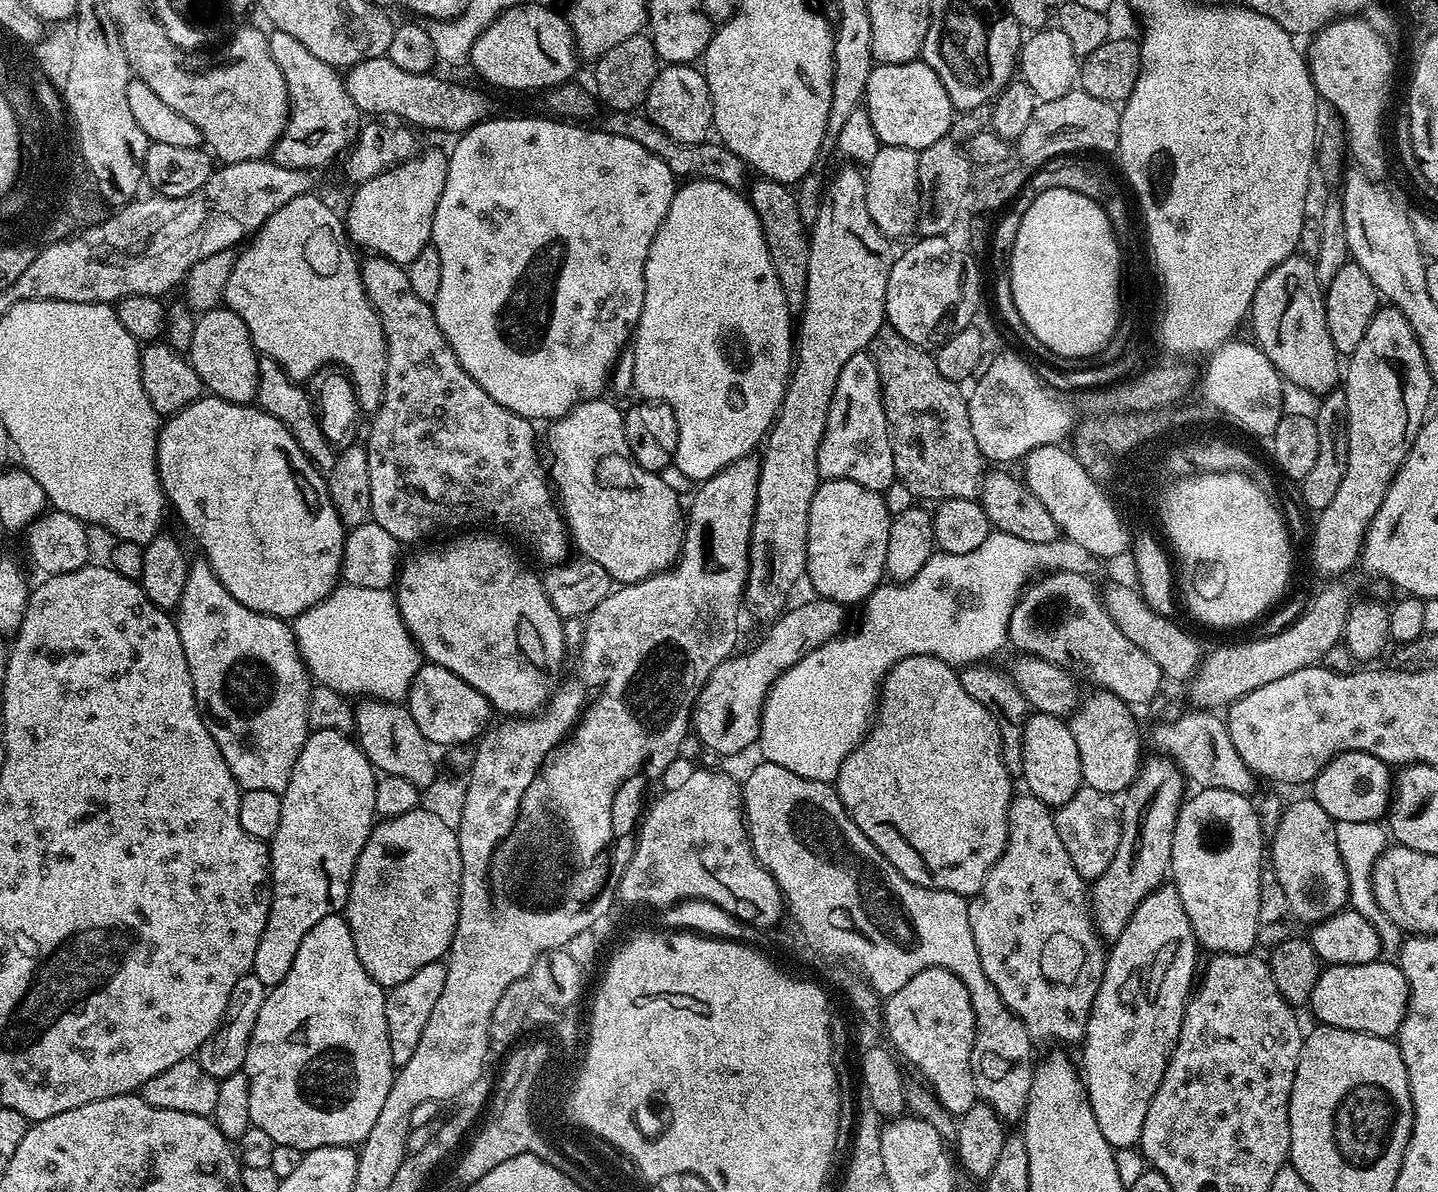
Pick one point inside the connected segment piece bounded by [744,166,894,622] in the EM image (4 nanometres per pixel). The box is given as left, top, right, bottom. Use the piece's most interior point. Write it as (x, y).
(850, 260)

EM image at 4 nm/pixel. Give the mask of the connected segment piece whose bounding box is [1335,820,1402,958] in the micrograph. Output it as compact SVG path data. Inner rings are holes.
M1375 820L1370 822L1335 822L1335 826L1336 845L1340 855L1340 866L1344 870L1348 904L1351 911L1362 914L1362 918L1366 918L1368 923L1372 925L1376 937L1380 940L1381 953L1388 958L1395 957L1399 953L1402 943L1402 929L1392 920L1386 918L1378 906L1372 890L1372 870L1376 865L1377 858L1386 847L1385 829Z

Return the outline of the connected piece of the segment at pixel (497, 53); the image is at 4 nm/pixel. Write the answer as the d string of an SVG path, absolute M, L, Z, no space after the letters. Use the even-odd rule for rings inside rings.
M526 2L522 6L507 8L493 24L488 25L486 30L474 42L470 65L488 84L496 88L509 88L512 92L532 92L535 88L547 90L562 84L569 83L576 72L578 65L578 53L576 40L572 37L572 27L567 19L560 16L552 8L544 4L532 4Z

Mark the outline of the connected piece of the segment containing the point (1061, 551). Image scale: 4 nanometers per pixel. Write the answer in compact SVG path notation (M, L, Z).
M992 530L986 538L982 546L969 552L968 554L950 554L943 551L933 551L931 558L926 562L926 566L922 566L922 570L918 570L918 574L914 574L912 580L903 582L884 582L880 587L875 588L863 601L862 609L864 613L860 616L860 629L853 636L841 634L832 640L826 641L820 648L810 650L807 654L800 657L798 662L794 662L794 666L790 666L785 672L777 678L772 684L772 688L768 692L768 697L764 703L764 713L760 719L760 739L758 741L758 749L760 748L761 757L764 760L774 762L778 766L786 766L786 770L794 770L794 774L798 774L802 778L810 778L811 780L827 780L835 781L836 776L840 773L842 762L846 762L846 758L851 754L859 744L864 741L868 735L868 729L874 723L876 709L878 707L878 697L880 694L880 686L884 683L884 675L894 667L894 665L902 658L907 656L933 656L942 662L953 666L967 666L977 662L987 661L988 656L992 656L1000 647L1008 644L1008 623L1012 617L1012 608L1016 605L1016 601L1020 599L1021 592L1024 591L1026 585L1037 574L1047 574L1049 572L1073 572L1074 574L1082 574L1089 578L1096 578L1100 572L1101 557L1090 554L1090 550L1085 550L1083 546L1078 546L1078 542L1067 538L1057 538L1051 542L1022 542L1022 538L1014 538L1014 534L1006 534Z

